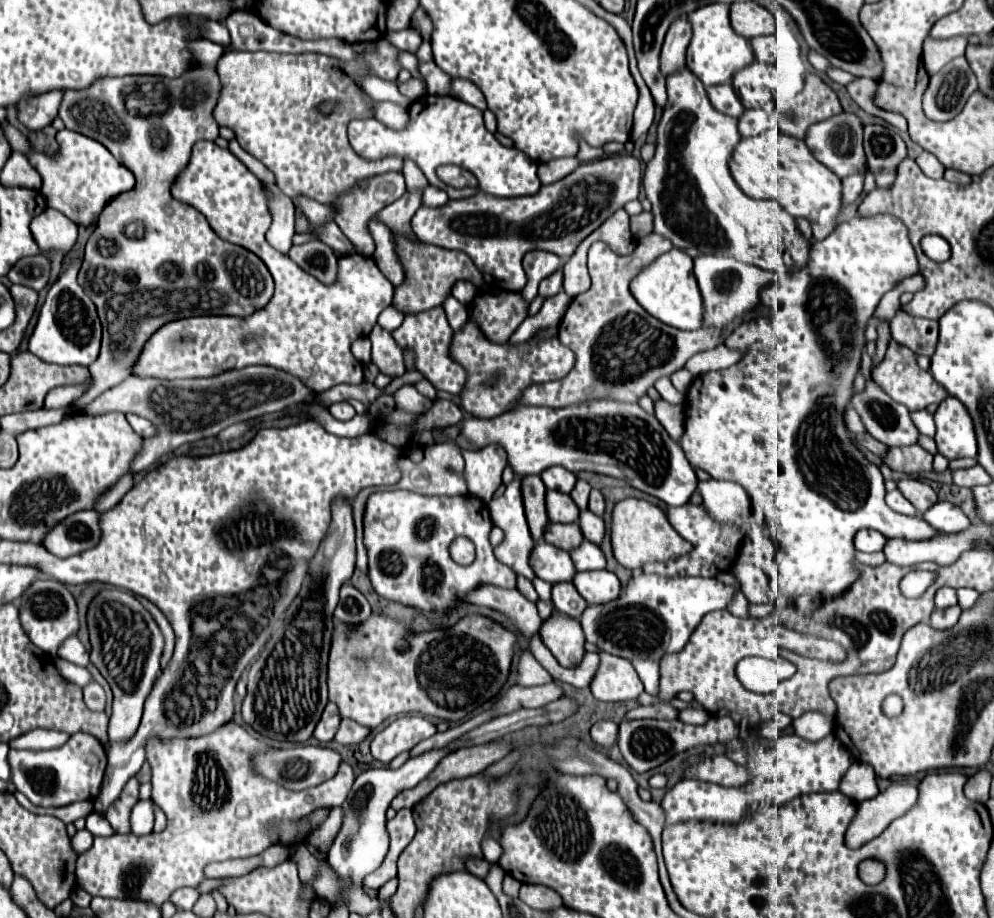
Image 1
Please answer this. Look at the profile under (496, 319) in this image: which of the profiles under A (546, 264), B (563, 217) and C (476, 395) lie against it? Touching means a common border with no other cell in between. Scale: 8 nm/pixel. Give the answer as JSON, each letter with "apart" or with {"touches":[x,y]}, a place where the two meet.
{"A":{"touches":[523,297]},"B":{"touches":[505,291]},"C":{"touches":[485,333]}}

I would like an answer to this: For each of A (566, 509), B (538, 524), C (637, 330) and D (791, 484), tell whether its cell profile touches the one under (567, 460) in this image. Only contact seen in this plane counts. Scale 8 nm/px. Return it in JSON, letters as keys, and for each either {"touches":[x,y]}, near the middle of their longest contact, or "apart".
{"A":"apart","B":{"touches":[531,474]},"C":{"touches":[578,402]},"D":{"touches":[685,455]}}

